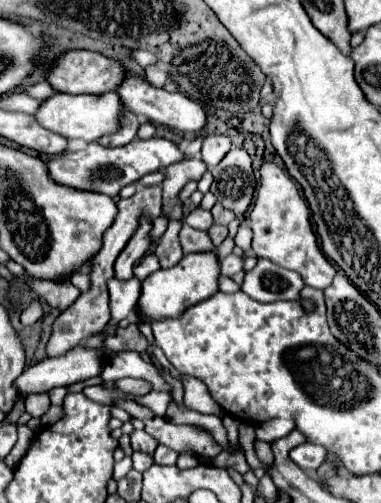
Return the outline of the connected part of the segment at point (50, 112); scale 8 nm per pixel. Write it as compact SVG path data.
M106 92L106 94L98 94L98 96L74 96L74 94L54 94L52 98L44 100L40 110L36 112L36 120L52 130L58 132L66 138L80 138L86 142L94 142L102 136L114 134L120 128L120 120L124 116L126 108L120 102L120 96L116 92Z

